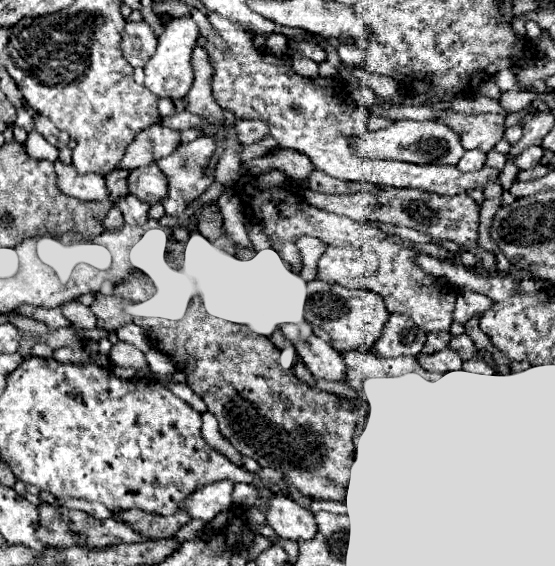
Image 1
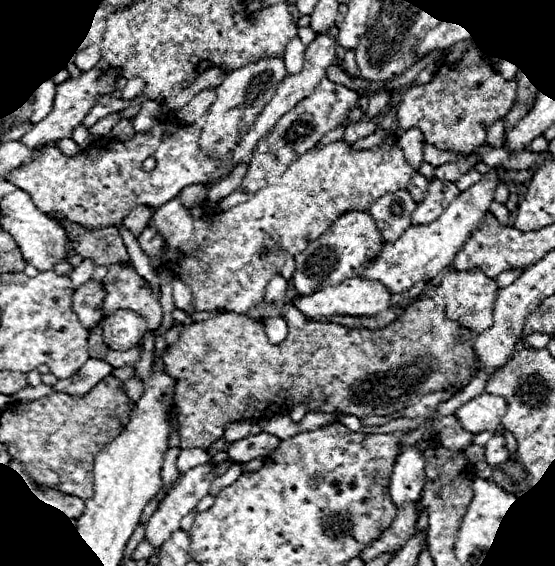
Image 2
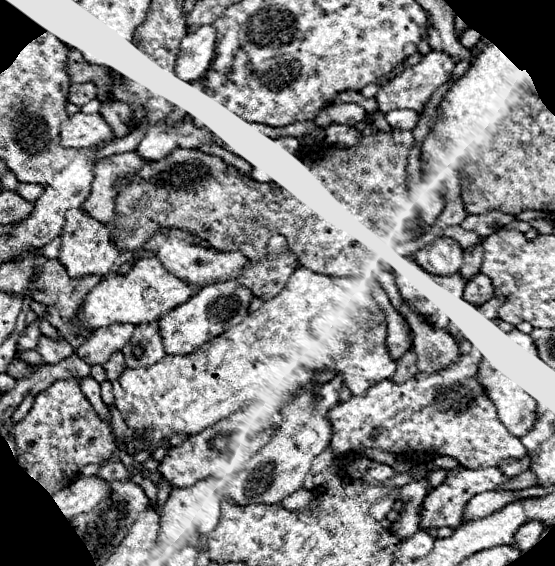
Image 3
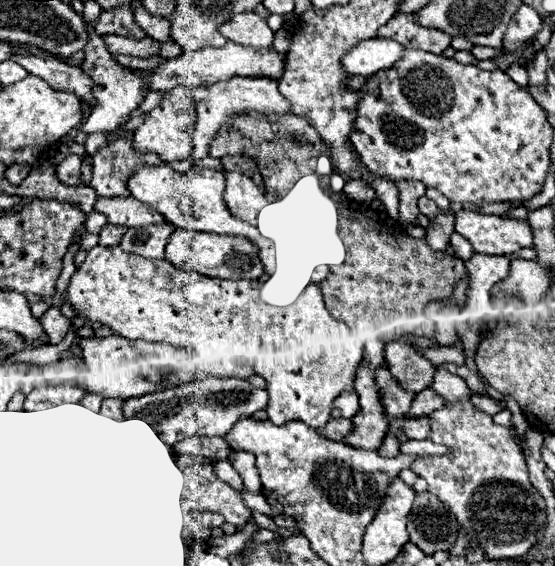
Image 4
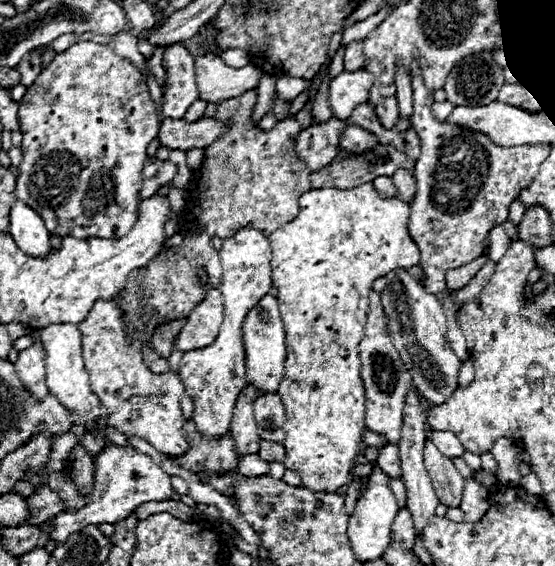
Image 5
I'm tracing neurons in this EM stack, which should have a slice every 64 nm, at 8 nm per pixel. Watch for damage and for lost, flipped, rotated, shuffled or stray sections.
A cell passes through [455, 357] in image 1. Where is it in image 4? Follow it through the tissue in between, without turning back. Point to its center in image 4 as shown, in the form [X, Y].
[126, 212]

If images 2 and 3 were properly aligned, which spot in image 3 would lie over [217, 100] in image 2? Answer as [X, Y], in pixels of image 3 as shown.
[298, 480]

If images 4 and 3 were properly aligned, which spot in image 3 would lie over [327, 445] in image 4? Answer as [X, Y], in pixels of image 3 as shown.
[415, 378]

